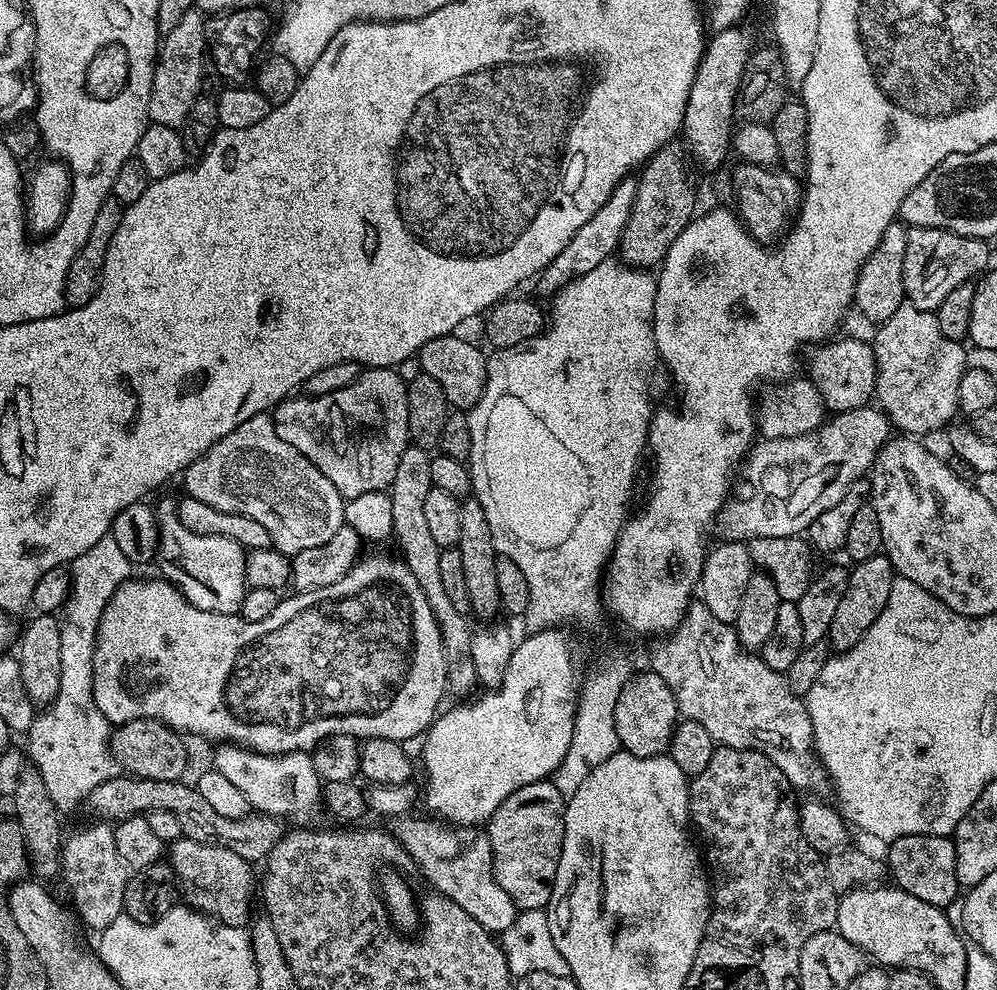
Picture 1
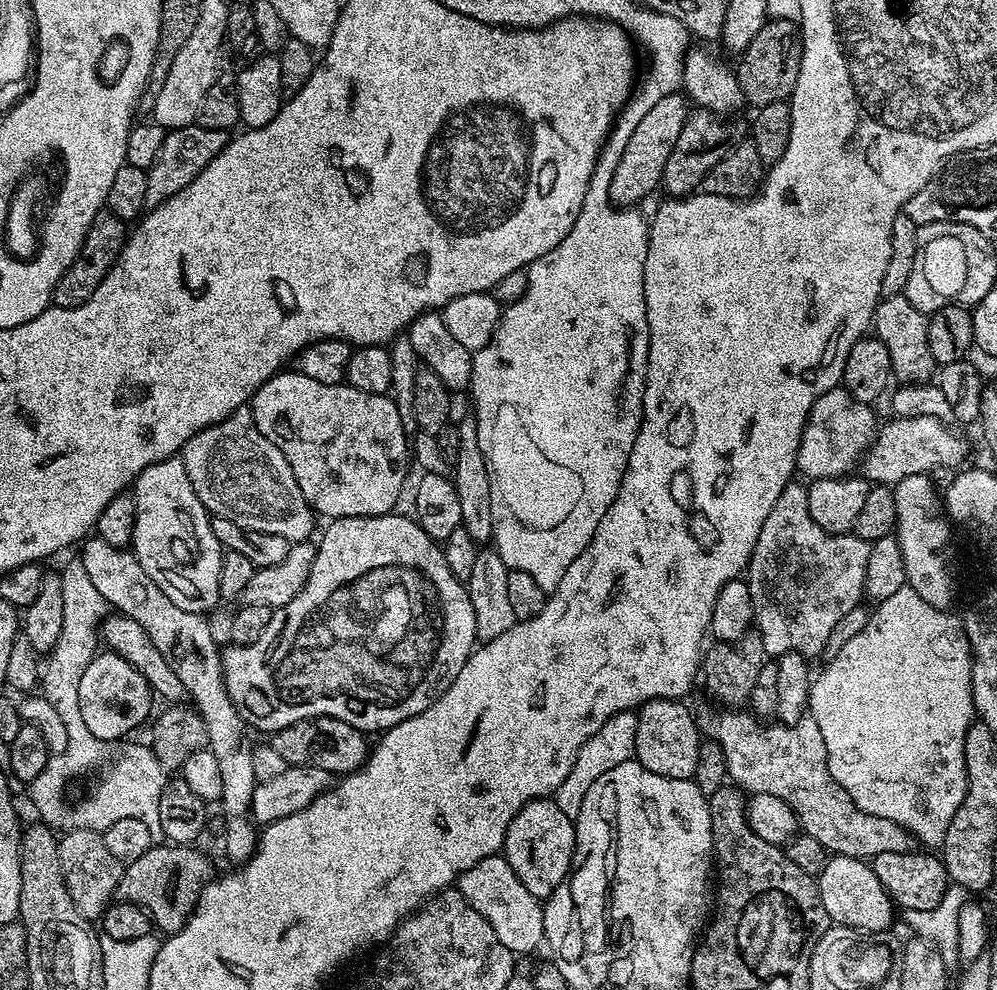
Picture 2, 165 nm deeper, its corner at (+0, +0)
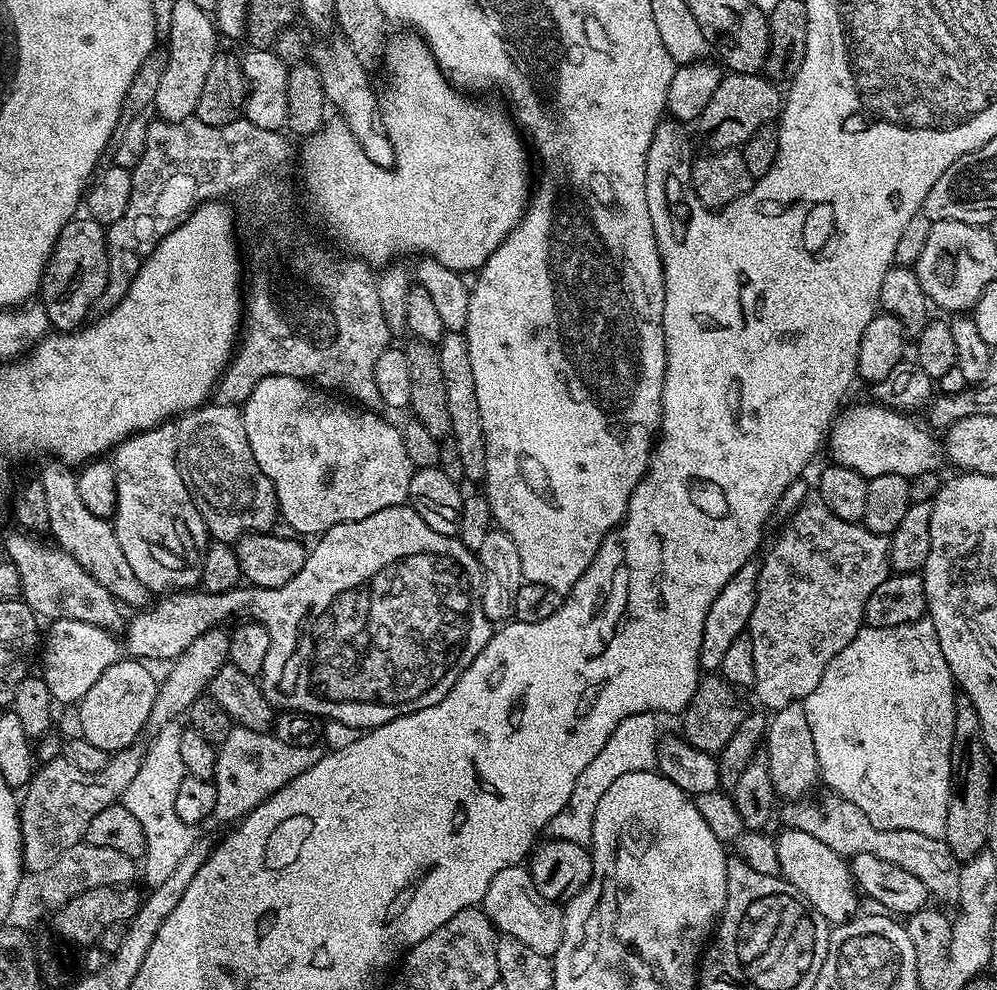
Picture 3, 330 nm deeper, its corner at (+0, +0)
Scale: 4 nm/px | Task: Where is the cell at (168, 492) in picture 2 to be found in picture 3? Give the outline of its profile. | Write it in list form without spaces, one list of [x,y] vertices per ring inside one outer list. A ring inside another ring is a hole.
[[[165,422],[157,428],[137,432],[128,440],[123,440],[111,453],[110,459],[118,478],[118,502],[114,517],[118,546],[122,546],[126,562],[130,562],[134,574],[138,574],[138,582],[145,584],[152,594],[195,589],[200,584],[204,549],[210,537],[176,463],[176,424]]]

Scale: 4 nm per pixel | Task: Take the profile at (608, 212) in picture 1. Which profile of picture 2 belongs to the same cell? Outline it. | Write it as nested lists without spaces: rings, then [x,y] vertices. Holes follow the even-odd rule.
[[[671,92],[645,114],[638,126],[634,126],[634,134],[630,134],[630,142],[626,142],[626,150],[622,150],[622,158],[610,182],[610,198],[613,204],[639,205],[639,200],[646,199],[655,188],[661,187],[666,158],[670,158],[670,150],[674,150],[674,142],[678,142],[678,134],[682,134],[682,126],[689,115],[690,101],[687,95]]]

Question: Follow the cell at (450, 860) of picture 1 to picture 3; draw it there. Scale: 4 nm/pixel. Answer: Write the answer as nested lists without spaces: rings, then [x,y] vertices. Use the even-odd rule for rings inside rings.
[[[517,866],[498,870],[484,895],[482,911],[488,915],[497,933],[513,936],[538,953],[555,957],[562,942],[564,913],[559,903],[542,898],[542,894],[538,894],[531,871],[527,867]]]

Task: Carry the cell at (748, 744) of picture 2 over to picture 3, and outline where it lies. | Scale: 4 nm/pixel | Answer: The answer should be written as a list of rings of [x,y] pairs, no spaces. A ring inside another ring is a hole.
[[[827,794],[821,800],[801,798],[795,802],[785,803],[784,824],[797,828],[810,838],[818,838],[818,842],[826,842],[830,850],[838,855],[851,858],[858,854],[874,854],[874,858],[882,858],[886,862],[894,862],[902,866],[902,870],[910,870],[926,886],[929,897],[941,900],[941,905],[955,906],[958,902],[958,874],[962,861],[953,854],[950,846],[939,836],[918,834],[916,830],[882,830],[870,822],[854,802],[835,794]]]

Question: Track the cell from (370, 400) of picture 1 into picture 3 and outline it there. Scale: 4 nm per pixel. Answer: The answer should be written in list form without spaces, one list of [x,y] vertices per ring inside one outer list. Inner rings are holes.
[[[271,376],[262,378],[242,405],[246,438],[262,474],[266,474],[274,486],[279,519],[301,532],[296,533],[301,537],[316,538],[339,524],[370,518],[370,514],[378,514],[378,510],[404,504],[414,471],[399,427],[383,420],[379,411],[357,410],[327,395],[331,396],[309,381],[293,376]]]

